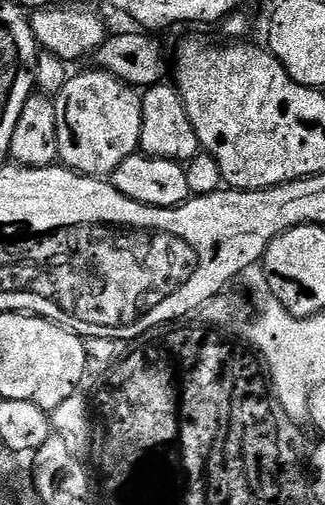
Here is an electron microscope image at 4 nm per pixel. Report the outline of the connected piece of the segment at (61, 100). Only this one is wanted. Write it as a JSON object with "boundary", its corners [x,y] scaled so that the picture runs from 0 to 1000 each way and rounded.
{"boundary":[[[277,135],[265,147],[228,145],[169,188],[175,212],[169,238],[182,265],[182,315],[215,337],[277,352],[320,354],[345,349],[354,333],[378,325],[406,305],[425,303],[434,285],[434,186],[412,172],[369,162],[317,139]]]}

